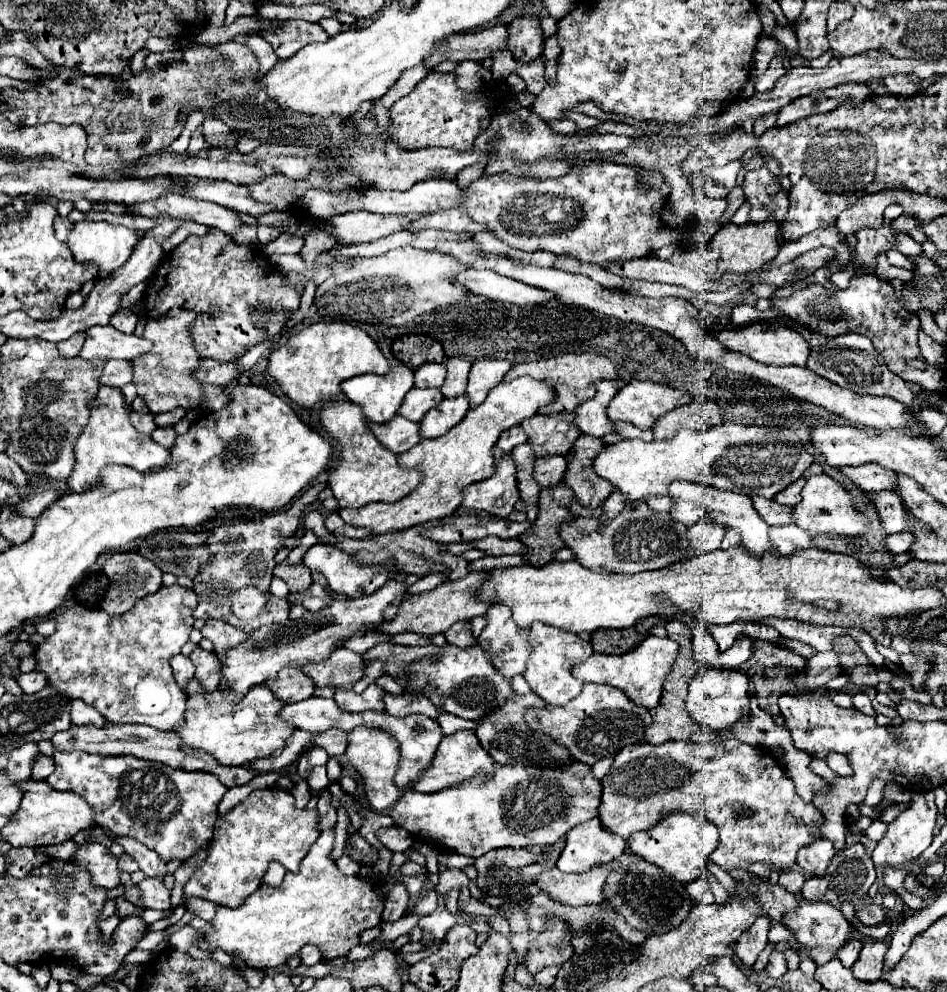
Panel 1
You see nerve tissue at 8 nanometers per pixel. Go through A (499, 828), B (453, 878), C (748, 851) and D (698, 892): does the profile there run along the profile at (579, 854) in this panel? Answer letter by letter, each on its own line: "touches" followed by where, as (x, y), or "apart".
A: touches (579, 824)
B: apart
C: touches (610, 830)
D: apart

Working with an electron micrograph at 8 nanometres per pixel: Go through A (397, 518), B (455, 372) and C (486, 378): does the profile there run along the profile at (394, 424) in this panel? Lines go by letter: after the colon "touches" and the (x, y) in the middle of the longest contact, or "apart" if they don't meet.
A: touches (409, 448)
B: apart
C: apart

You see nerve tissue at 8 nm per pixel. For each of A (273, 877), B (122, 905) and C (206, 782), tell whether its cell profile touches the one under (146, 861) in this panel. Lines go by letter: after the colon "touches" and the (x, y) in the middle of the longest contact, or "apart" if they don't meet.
A: apart
B: apart
C: touches (139, 842)

